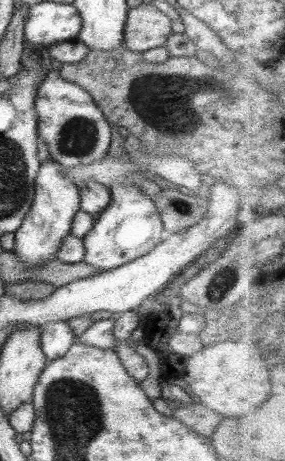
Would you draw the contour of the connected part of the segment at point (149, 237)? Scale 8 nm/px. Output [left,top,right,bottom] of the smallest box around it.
[81,182,166,272]

